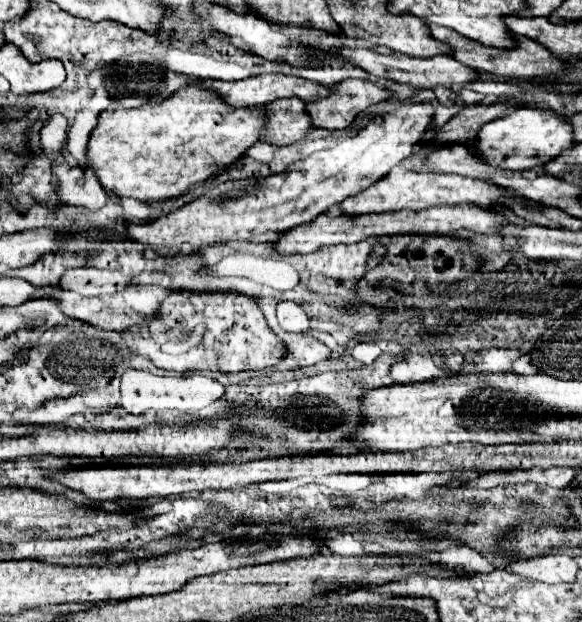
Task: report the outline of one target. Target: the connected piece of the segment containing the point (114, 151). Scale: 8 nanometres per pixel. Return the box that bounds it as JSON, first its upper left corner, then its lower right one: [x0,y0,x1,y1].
[85,84,263,202]

